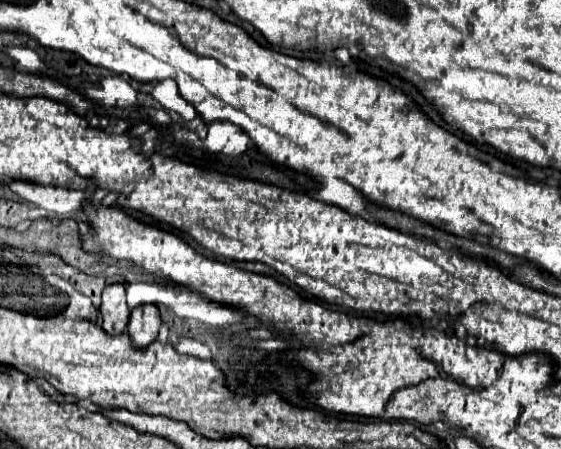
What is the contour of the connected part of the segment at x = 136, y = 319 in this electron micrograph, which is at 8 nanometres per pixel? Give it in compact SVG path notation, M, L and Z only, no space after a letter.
M138 305L132 309L128 335L132 337L136 347L146 347L148 343L152 343L152 339L158 337L160 321L162 319L156 305Z

